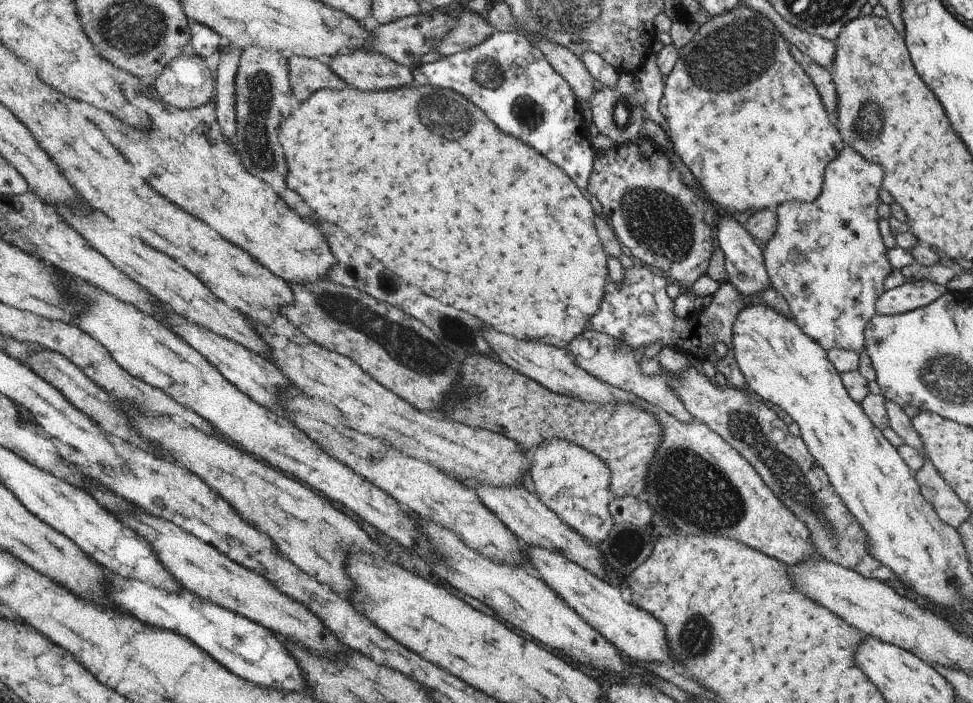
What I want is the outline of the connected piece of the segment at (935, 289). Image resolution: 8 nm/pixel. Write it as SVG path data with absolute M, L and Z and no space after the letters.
M930 281L905 282L885 290L876 301L875 311L881 315L897 315L925 307L938 300L948 288Z

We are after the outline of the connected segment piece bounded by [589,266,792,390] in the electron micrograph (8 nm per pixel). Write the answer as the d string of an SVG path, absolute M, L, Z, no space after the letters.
M635 267L626 270L626 280L622 285L615 285L608 279L605 286L605 293L600 303L600 308L596 314L593 314L589 320L589 328L595 331L604 333L606 335L613 336L614 339L618 339L621 343L625 344L625 347L632 347L633 351L640 346L648 348L652 342L656 340L662 340L666 343L666 346L674 348L682 352L682 354L691 354L699 360L703 360L707 357L709 350L717 340L721 340L728 345L729 353L717 362L717 371L722 372L728 380L728 384L737 389L748 390L747 382L742 376L742 371L737 365L733 348L732 348L732 325L736 320L737 314L748 305L748 301L757 301L758 303L766 303L770 305L774 310L781 312L787 317L792 317L789 314L789 306L786 299L773 287L766 289L764 292L760 292L755 298L749 299L738 292L736 287L730 282L720 283L720 288L712 295L712 302L708 304L708 308L704 308L703 311L695 311L691 317L680 319L674 316L674 300L666 293L666 287L670 284L667 277L664 277L660 272L653 270L652 268L640 268Z

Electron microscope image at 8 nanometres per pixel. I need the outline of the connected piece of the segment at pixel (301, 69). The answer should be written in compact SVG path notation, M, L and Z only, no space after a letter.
M294 55L287 61L290 65L291 88L295 89L295 99L300 104L319 90L344 90L350 87L347 81L316 57Z

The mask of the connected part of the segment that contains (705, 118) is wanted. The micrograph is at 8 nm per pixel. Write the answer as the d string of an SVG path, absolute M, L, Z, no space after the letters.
M739 3L731 11L723 12L715 17L709 16L709 19L692 37L692 40L679 50L678 62L665 78L659 109L668 121L667 134L671 140L673 152L691 170L703 196L708 197L715 207L724 208L730 216L734 212L742 213L744 210L759 211L766 207L770 208L770 204L777 204L778 206L783 202L812 202L816 200L823 187L825 168L846 145L834 120L825 109L812 79L802 69L800 63L792 57L787 45L788 42L786 42L782 33L767 16L761 15L761 12L755 11L744 3Z

